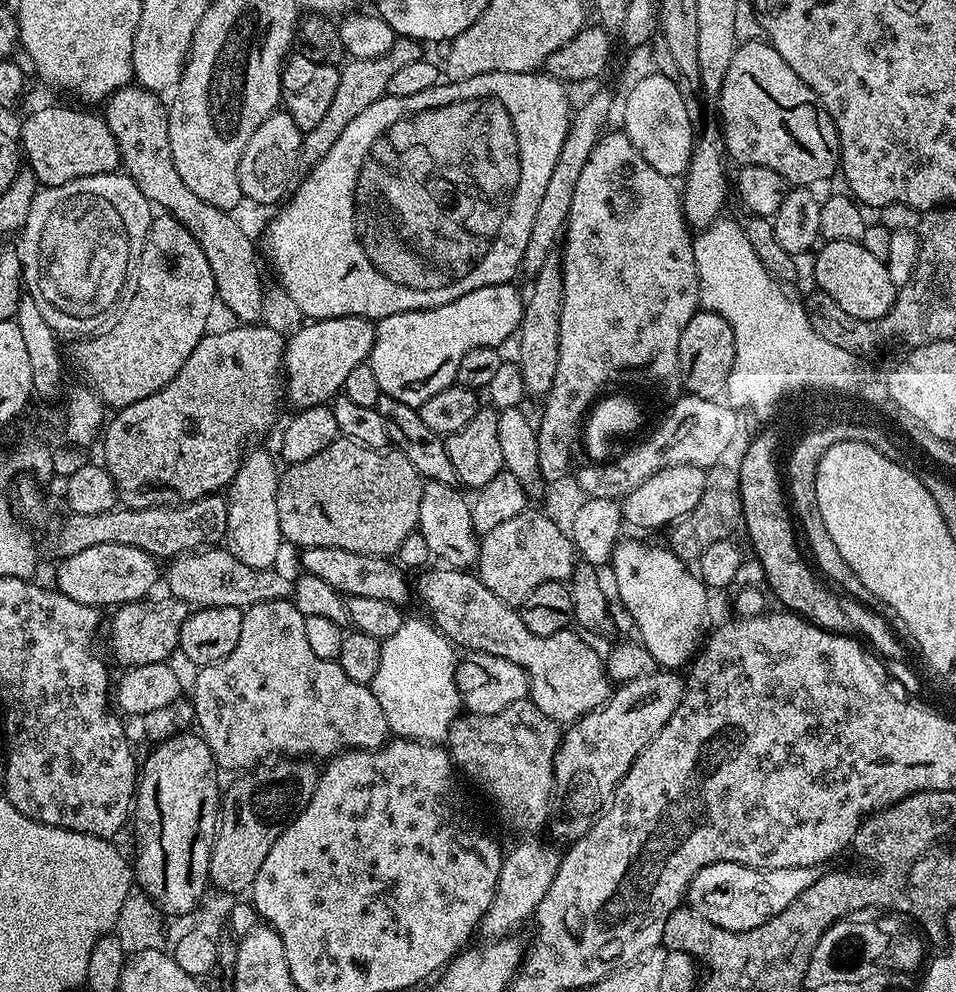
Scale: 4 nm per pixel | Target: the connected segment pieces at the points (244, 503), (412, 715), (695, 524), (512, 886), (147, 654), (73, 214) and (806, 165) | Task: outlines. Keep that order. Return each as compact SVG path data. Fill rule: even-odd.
M245 451L240 468L226 489L226 547L230 554L234 554L234 558L238 558L238 562L246 562L246 566L271 569L275 565L272 563L280 556L280 544L282 545L276 497L280 489L280 476L278 468L276 472L277 461L274 456L272 461L270 453L252 451Z
M405 618L396 633L382 641L378 674L374 674L370 687L382 706L382 714L386 714L393 737L422 740L425 744L447 741L450 726L462 712L456 685L457 663L458 652L452 641L424 618Z
M717 466L709 468L704 474L704 489L702 498L698 498L698 506L688 516L677 520L675 524L667 529L667 547L672 549L673 554L679 560L685 562L699 561L706 546L713 545L719 540L735 537L736 527L742 524L743 514L742 498L739 496L739 474L735 467L724 468Z
M524 838L521 844L516 844L512 849L503 853L504 861L498 874L496 883L496 897L490 902L490 910L480 920L479 935L485 941L498 940L501 936L515 933L516 927L523 920L531 921L536 914L538 902L546 898L546 890L550 890L550 882L554 882L554 874L558 874L561 849L553 846L547 839Z
M145 598L135 600L132 604L122 604L115 609L112 616L112 629L108 632L108 640L112 643L111 659L123 666L138 664L162 664L169 659L171 652L180 647L180 631L186 622L190 608L182 600L152 600Z
M120 170L83 176L62 186L41 187L37 191L19 237L20 266L27 295L38 302L38 310L42 310L56 333L61 337L91 338L111 329L118 315L116 299L137 267L153 219L152 201Z
M767 39L748 40L737 43L736 52L726 66L726 78L722 78L722 90L718 97L720 120L718 126L724 131L724 145L729 157L737 160L737 165L753 164L770 166L792 186L816 186L819 180L828 180L837 175L840 166L840 139L838 130L830 114L820 104L820 99L810 90L790 66L782 59L782 54L774 50Z

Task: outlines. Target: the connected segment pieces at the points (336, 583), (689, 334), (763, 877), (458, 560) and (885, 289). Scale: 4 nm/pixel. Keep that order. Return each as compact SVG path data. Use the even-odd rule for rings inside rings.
M314 546L299 553L300 564L307 575L322 578L334 586L334 590L345 597L379 598L381 602L390 602L401 606L407 605L410 596L410 580L407 580L405 569L399 563L382 556L354 554L354 550L338 550L338 546Z
M697 310L690 322L686 322L686 330L682 330L680 339L679 375L684 375L685 393L715 400L725 395L730 378L730 370L734 366L734 330L730 330L730 322L713 312Z
M714 862L694 874L686 900L695 915L706 918L706 922L722 930L754 930L754 926L762 926L770 922L770 918L782 914L782 910L786 910L786 906L790 906L790 902L794 902L794 898L798 898L798 894L809 888L821 874L819 867L790 866L786 870L766 870L734 862Z
M433 480L427 481L422 490L422 503L418 505L418 530L422 538L426 538L426 546L430 546L433 557L443 562L447 567L468 570L475 565L476 559L480 557L480 541L474 522L472 521L472 506L466 499L463 491L455 492L457 489L451 484L439 484Z
M829 240L819 245L816 256L816 285L825 292L846 314L856 320L880 320L894 306L898 285L888 273L885 261L874 258L858 240Z

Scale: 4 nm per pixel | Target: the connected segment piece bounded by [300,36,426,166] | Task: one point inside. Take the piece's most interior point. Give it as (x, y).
(361, 83)

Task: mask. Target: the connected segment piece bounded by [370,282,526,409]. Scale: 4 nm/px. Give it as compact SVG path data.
M509 282L482 286L437 308L420 308L417 312L403 312L379 320L370 363L374 378L378 378L381 393L390 398L398 398L398 402L406 402L406 406L419 409L420 404L426 402L426 398L434 398L438 390L446 390L456 383L458 362L462 362L467 352L478 346L494 348L503 345L502 342L507 336L515 337L522 322L526 300L514 285L515 283Z

